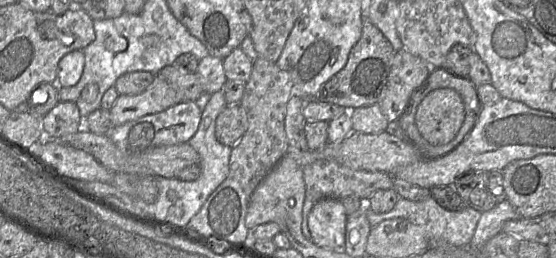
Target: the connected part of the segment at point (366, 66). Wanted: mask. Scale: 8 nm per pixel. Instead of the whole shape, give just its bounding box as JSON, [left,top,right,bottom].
[316,18,395,110]

